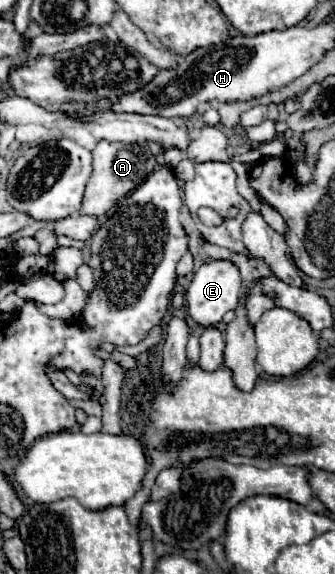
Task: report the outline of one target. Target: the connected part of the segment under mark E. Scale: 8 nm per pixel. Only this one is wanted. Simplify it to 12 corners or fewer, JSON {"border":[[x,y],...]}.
{"border":[[209,260],[185,292],[205,328],[235,310],[241,274],[231,260]]}

